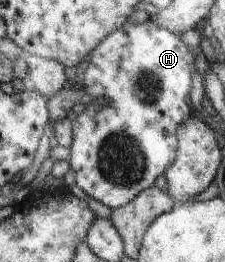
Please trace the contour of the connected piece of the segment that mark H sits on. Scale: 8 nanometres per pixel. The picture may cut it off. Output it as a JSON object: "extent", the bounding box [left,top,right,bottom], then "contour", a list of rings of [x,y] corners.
{"extent":[70,20,197,209],"contour":[[[155,20],[146,21],[145,23],[127,23],[120,30],[112,33],[110,37],[104,40],[103,44],[95,50],[93,61],[85,72],[83,80],[83,92],[87,92],[94,96],[94,102],[88,105],[88,109],[78,115],[75,120],[75,141],[71,152],[70,165],[77,173],[77,184],[93,196],[96,200],[108,205],[111,209],[130,204],[135,198],[138,198],[146,189],[151,189],[160,176],[167,174],[171,166],[175,164],[179,156],[179,131],[180,124],[184,124],[188,118],[194,115],[192,108],[192,82],[194,82],[194,74],[196,74],[197,56],[190,50],[190,46],[184,42],[184,37],[174,34],[168,28],[160,26]]]}

